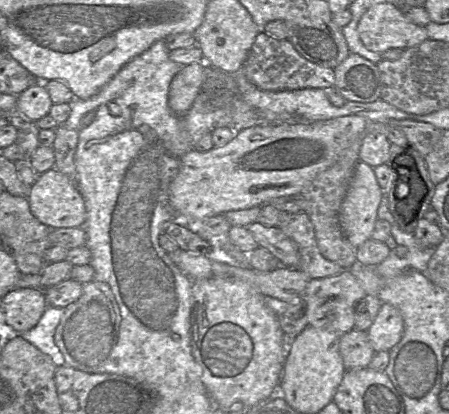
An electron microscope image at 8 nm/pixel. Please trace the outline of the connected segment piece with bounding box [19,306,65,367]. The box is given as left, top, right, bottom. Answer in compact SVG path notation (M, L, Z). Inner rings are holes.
M48 306L33 328L19 334L43 353L49 355L57 367L65 365L63 355L54 342L54 333L62 312L62 308Z

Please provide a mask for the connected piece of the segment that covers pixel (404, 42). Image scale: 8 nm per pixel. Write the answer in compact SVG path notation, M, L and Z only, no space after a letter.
M392 3L371 6L357 28L364 46L380 54L392 48L408 49L428 39L426 27L410 22Z

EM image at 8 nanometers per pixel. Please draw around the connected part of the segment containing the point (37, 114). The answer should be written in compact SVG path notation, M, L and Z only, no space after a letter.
M42 81L17 96L16 108L25 119L36 122L49 113L53 102L45 87L46 82Z

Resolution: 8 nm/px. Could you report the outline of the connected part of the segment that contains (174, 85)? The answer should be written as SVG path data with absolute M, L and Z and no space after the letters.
M196 62L186 66L174 76L169 87L168 105L177 114L185 114L201 91L205 62Z

